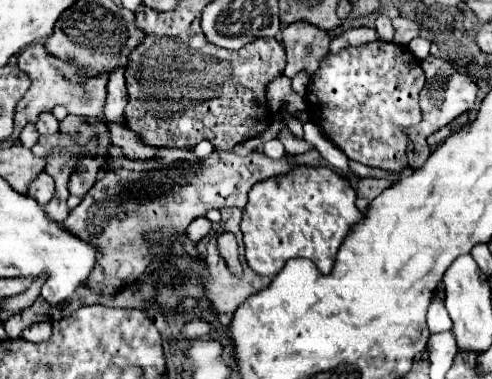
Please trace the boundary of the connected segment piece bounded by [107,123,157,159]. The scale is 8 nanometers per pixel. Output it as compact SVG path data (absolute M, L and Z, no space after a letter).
M107 123L109 133L111 133L111 143L123 149L123 155L129 159L153 159L157 157L157 149L143 145L139 141L139 137L129 131L125 125L117 125L117 123Z

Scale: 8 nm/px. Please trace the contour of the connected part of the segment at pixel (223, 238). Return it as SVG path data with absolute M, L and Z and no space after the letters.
M221 233L219 235L219 239L217 239L217 247L219 247L219 253L221 253L221 257L225 259L225 263L227 263L227 267L229 267L229 271L237 277L241 277L241 273L243 273L243 269L241 269L241 263L239 263L239 259L237 259L237 241L235 241L235 237L233 237L233 233Z

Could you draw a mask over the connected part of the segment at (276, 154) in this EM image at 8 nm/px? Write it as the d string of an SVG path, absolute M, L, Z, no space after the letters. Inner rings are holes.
M279 139L267 141L265 147L263 147L263 151L265 151L265 155L269 155L269 157L273 157L273 159L279 159L279 157L285 155L285 147L283 147L283 143L281 143Z

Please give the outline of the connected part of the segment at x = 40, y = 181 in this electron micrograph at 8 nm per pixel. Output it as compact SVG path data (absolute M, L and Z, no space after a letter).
M43 171L39 173L31 183L29 183L29 195L37 197L37 201L41 201L41 205L49 203L51 197L55 193L55 185L53 185L53 179Z

